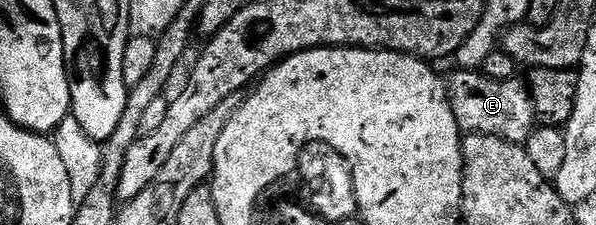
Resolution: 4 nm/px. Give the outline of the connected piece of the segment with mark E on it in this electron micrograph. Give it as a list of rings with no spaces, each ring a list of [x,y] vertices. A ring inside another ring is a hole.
[[[454,70],[445,86],[459,129],[466,134],[504,138],[504,142],[525,145],[536,127],[536,117],[530,89],[520,81],[493,80],[478,70]]]

